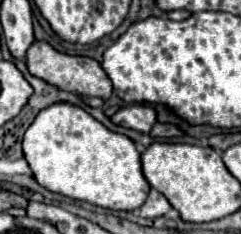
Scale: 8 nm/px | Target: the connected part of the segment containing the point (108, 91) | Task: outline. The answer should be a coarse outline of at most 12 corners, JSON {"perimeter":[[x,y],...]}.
{"perimeter":[[34,41],[30,75],[76,95],[108,99],[112,81],[90,57]]}

